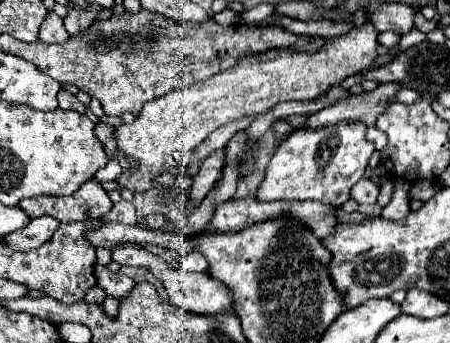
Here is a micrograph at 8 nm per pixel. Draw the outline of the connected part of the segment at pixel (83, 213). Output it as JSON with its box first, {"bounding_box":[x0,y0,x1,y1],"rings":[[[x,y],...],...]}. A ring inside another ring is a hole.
{"bounding_box":[20,180,112,222],"rings":[[[88,180],[70,196],[34,196],[20,202],[20,208],[30,216],[52,216],[60,222],[88,222],[104,218],[110,212],[112,200],[98,180]]]}

